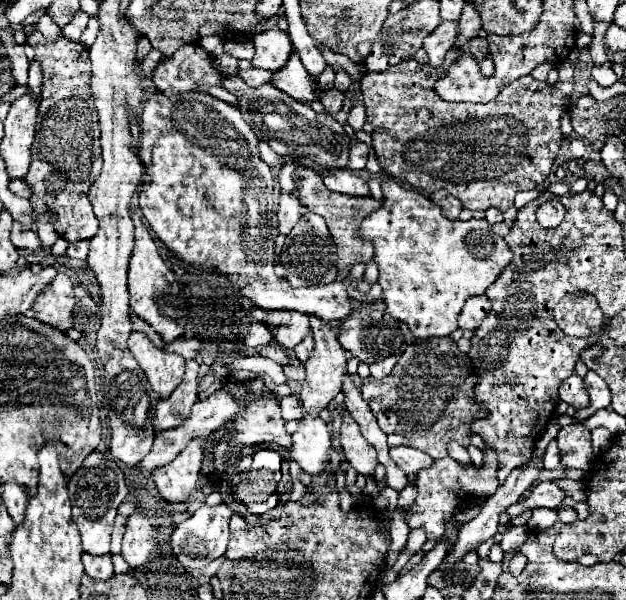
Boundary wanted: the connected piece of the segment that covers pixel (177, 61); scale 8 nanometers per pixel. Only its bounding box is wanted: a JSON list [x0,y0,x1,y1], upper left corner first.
[153,44,221,96]

